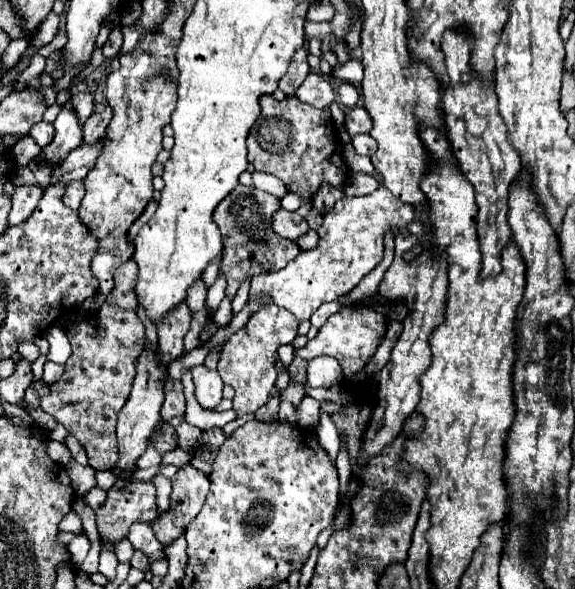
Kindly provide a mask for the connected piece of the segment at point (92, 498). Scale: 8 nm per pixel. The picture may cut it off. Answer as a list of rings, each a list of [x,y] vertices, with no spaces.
[[[92,487],[86,495],[84,495],[84,501],[86,501],[86,505],[90,505],[94,511],[102,505],[102,501],[106,499],[106,491],[104,489],[100,489],[100,487]]]

